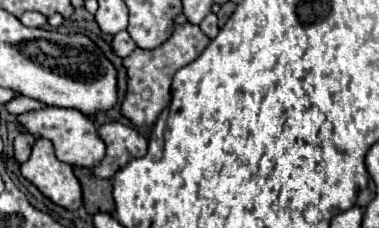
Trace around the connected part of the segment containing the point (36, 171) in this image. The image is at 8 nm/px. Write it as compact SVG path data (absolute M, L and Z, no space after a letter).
M39 138L27 162L21 164L21 174L39 188L49 200L67 210L81 208L81 186L73 174L73 168L55 158L53 144Z

